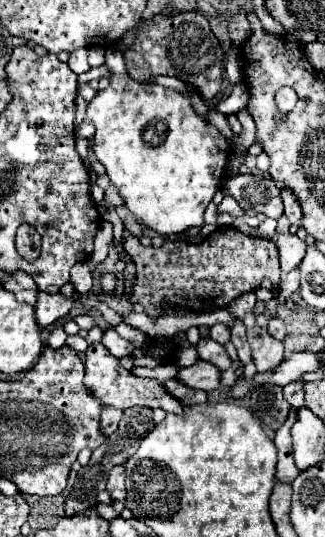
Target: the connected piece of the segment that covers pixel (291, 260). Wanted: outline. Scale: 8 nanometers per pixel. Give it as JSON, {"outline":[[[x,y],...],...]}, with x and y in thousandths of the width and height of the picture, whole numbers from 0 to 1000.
{"outline":[[[858,432],[828,439],[828,447],[840,447],[840,454],[858,466],[865,510],[883,510],[889,503],[926,492],[938,466],[945,466],[945,454],[932,447],[920,447],[908,436],[858,436]]]}

